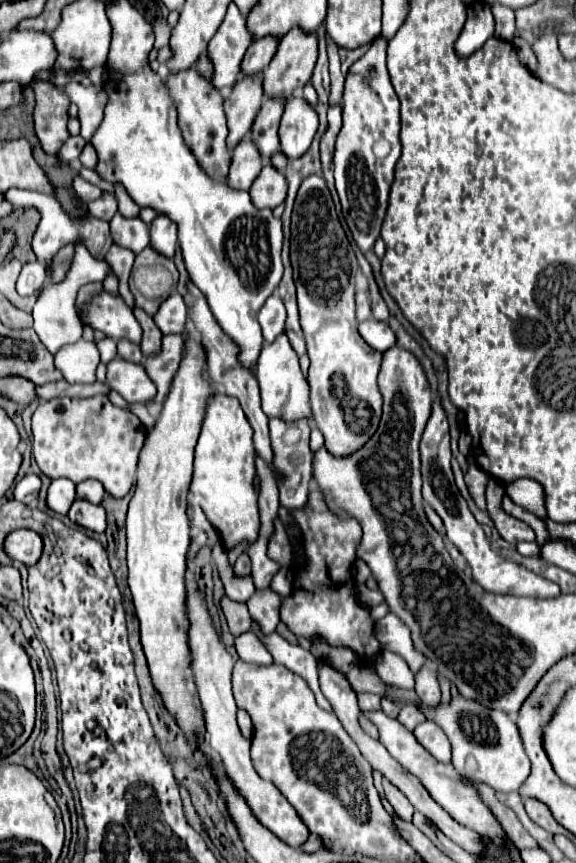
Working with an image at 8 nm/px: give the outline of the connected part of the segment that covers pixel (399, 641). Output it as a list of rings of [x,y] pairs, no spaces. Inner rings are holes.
[[[388,613],[380,621],[376,621],[374,631],[376,631],[376,639],[380,647],[400,655],[408,663],[412,673],[416,673],[426,663],[426,659],[420,657],[420,653],[416,653],[416,649],[412,647],[408,627],[394,613]]]

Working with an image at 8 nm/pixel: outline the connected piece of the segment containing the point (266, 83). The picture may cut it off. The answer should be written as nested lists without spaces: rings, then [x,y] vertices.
[[[296,27],[292,31],[288,31],[288,35],[284,35],[280,39],[280,47],[276,49],[276,55],[272,57],[272,63],[268,63],[268,67],[262,71],[264,95],[270,99],[284,99],[284,101],[292,99],[294,93],[310,81],[316,57],[318,57],[316,35],[304,35],[304,31],[300,31]]]

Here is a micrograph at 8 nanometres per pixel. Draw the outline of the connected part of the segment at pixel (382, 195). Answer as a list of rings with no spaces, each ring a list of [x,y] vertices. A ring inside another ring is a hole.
[[[378,37],[376,41],[372,41],[370,49],[360,57],[360,61],[356,61],[350,67],[346,75],[344,101],[342,101],[342,129],[338,133],[336,151],[334,151],[334,179],[336,179],[336,191],[340,195],[340,203],[342,203],[342,215],[362,253],[372,249],[374,241],[380,237],[380,227],[386,215],[386,205],[388,205],[388,193],[394,181],[394,165],[400,157],[398,133],[400,133],[400,101],[396,97],[396,91],[390,83],[390,75],[386,69],[386,41]],[[378,141],[390,143],[390,153],[386,157],[376,157],[374,145]]]

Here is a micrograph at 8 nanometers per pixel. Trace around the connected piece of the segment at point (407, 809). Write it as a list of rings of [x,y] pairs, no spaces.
[[[384,781],[382,787],[384,787],[384,795],[386,795],[388,803],[394,807],[394,811],[396,811],[404,821],[412,821],[414,807],[412,807],[412,805],[408,803],[408,799],[400,793],[400,789],[396,789],[390,781]]]

